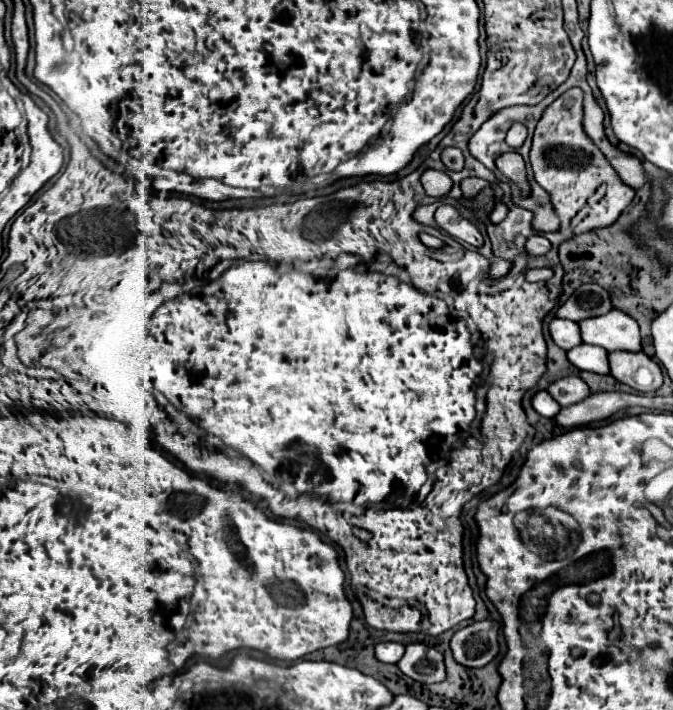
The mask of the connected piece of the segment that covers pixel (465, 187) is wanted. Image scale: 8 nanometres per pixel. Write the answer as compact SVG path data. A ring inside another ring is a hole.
M476 177L466 178L462 181L463 198L472 199L487 186L490 184L486 180Z

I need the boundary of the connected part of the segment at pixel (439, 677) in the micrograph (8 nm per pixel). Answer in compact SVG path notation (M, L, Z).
M407 644L405 656L397 662L397 668L421 684L435 684L445 680L443 654L427 644Z

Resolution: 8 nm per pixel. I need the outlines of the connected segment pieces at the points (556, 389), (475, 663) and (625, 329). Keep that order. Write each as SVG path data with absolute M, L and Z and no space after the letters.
M567 376L549 384L547 392L553 396L553 400L557 400L559 406L571 406L589 396L589 386L577 376Z
M495 620L473 622L461 628L451 638L453 658L467 668L481 668L489 664L499 652L497 634L499 634L499 624Z
M609 310L603 316L587 318L579 322L581 340L585 344L601 346L607 352L613 350L641 350L641 336L639 326L631 316L619 310Z

